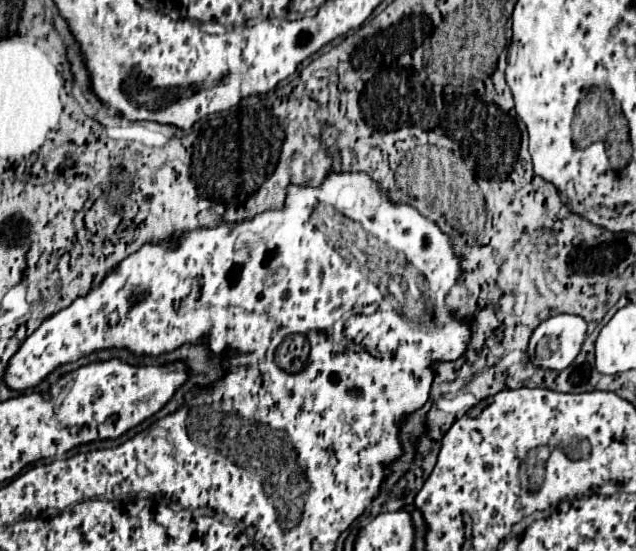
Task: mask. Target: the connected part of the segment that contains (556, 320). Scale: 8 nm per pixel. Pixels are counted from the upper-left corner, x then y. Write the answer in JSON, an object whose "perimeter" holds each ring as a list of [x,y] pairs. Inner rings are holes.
{"perimeter":[[[553,315],[543,321],[531,335],[531,363],[543,369],[561,371],[581,353],[587,337],[587,323],[581,315]]]}

